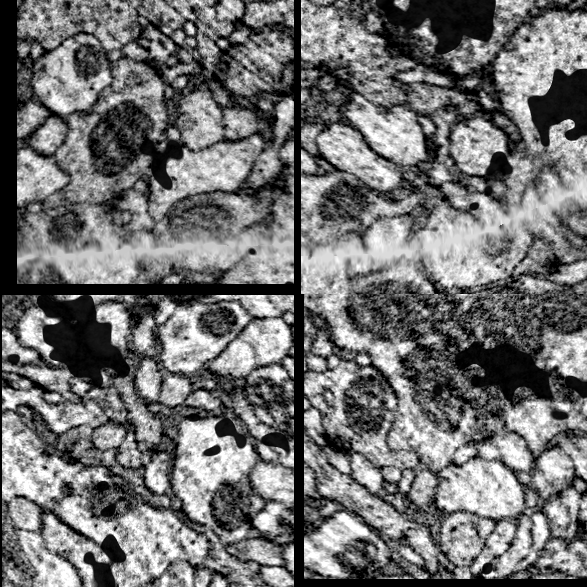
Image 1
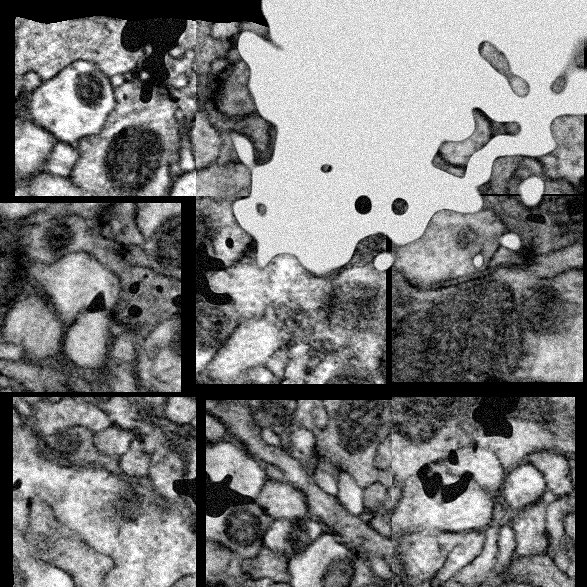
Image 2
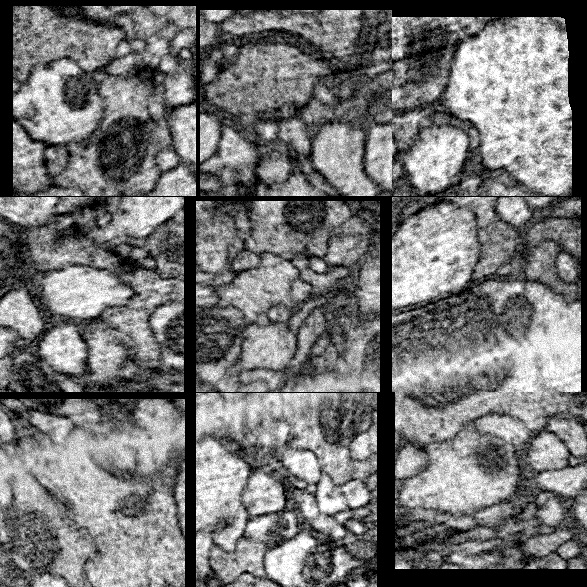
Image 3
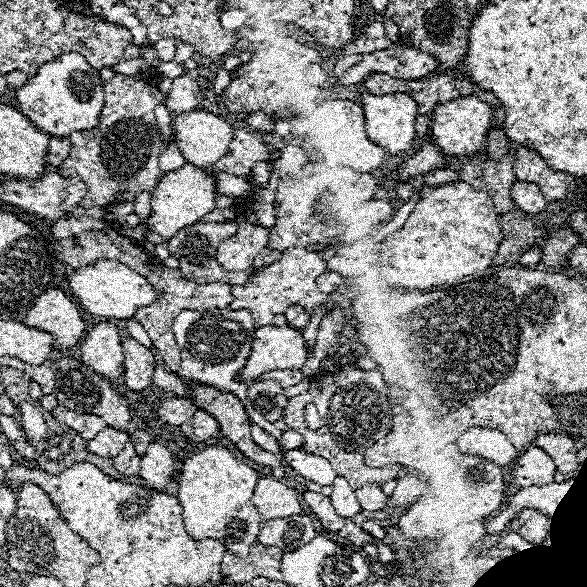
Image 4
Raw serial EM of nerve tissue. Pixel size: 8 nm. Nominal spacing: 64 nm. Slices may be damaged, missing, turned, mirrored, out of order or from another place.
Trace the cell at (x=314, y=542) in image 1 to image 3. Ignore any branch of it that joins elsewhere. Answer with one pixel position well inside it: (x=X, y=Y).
(x=304, y=562)

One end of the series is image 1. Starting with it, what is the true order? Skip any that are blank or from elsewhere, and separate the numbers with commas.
1, 2, 4, 3

